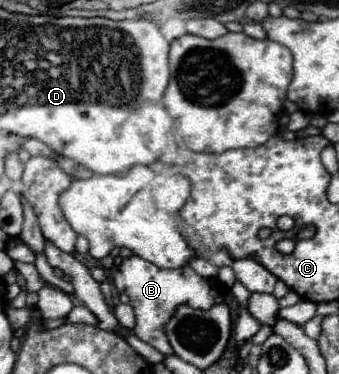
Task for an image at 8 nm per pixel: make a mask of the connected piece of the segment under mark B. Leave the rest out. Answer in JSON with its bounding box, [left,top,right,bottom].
[111,256,223,354]

